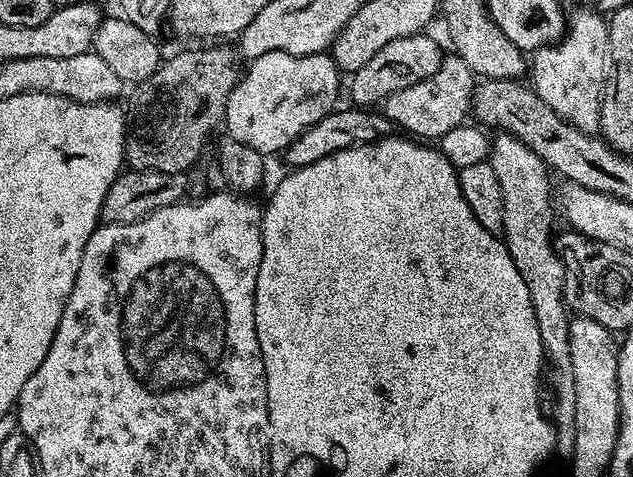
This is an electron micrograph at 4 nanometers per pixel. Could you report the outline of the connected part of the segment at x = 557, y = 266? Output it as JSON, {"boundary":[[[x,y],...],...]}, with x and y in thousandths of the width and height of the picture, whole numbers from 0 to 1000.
{"boundary":[[[787,277],[779,287],[771,340],[777,356],[784,356],[784,373],[790,373],[790,407],[796,407],[796,474],[791,493],[809,549],[815,549],[815,566],[821,566],[821,583],[828,583],[828,600],[834,600],[834,625],[840,625],[847,686],[853,692],[859,763],[866,774],[866,797],[869,788],[869,813],[875,820],[872,887],[878,916],[878,948],[880,954],[894,960],[907,943],[910,801],[904,792],[904,662],[891,625],[891,558],[882,530],[875,526],[872,501],[878,444],[872,434],[872,394],[869,403],[870,363],[842,314],[828,306],[821,289],[801,277]]]}

